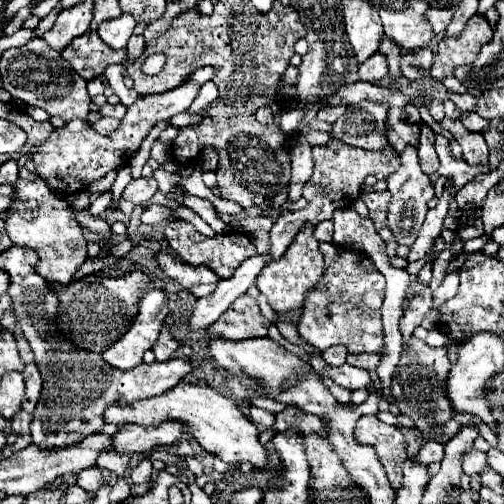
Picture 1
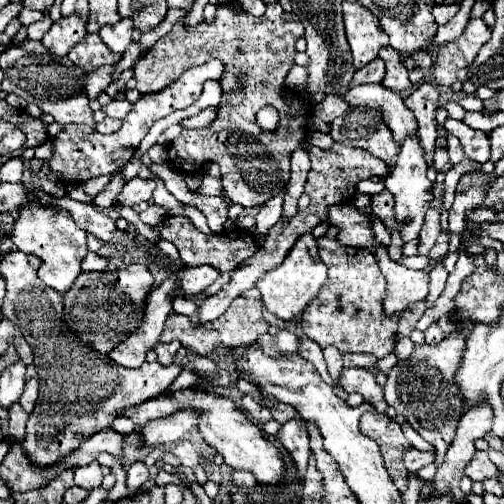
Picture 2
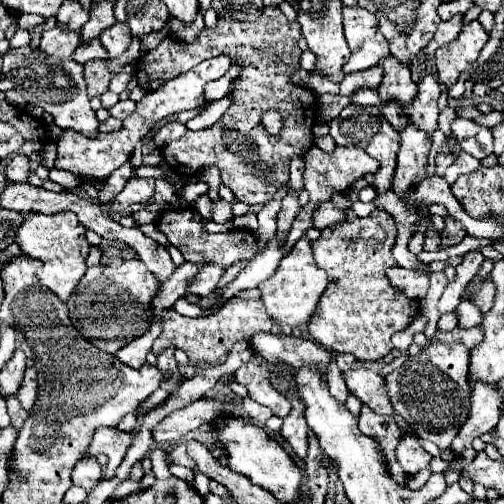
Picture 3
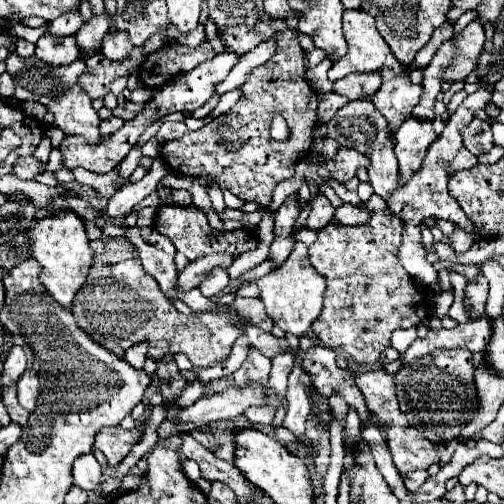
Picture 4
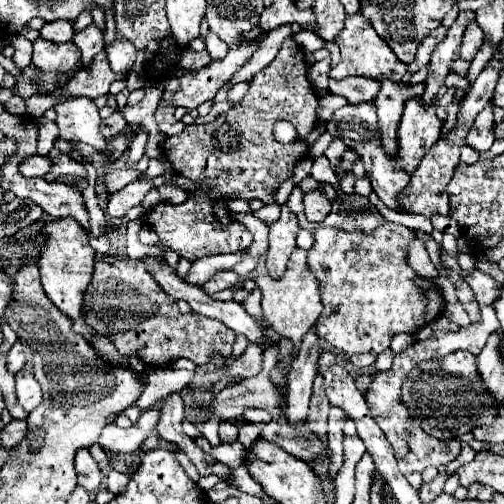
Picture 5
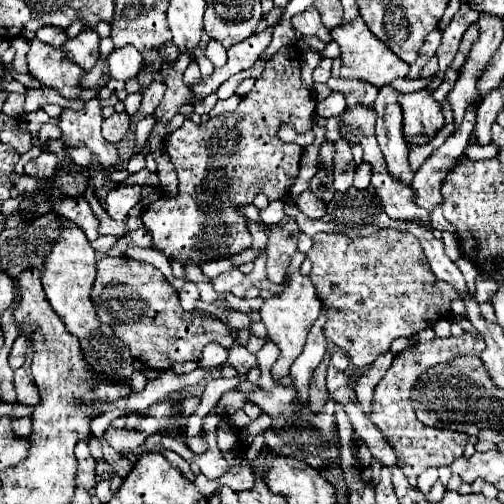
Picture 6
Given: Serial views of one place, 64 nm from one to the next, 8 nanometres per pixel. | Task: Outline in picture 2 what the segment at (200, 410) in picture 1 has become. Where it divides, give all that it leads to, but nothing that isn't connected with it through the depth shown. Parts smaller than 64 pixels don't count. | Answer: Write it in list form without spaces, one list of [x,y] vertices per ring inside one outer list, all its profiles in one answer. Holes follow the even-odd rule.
[[[184,388],[184,390],[176,390],[172,394],[162,394],[158,398],[152,398],[144,404],[126,408],[122,414],[118,416],[128,416],[134,424],[144,426],[150,420],[156,418],[164,418],[168,414],[180,412],[180,410],[196,410],[198,412],[198,424],[196,428],[200,430],[202,438],[206,444],[210,444],[228,466],[236,468],[236,470],[252,470],[256,480],[260,484],[268,484],[268,486],[282,486],[282,490],[288,490],[290,486],[280,482],[284,478],[284,468],[282,468],[282,456],[280,452],[262,436],[262,430],[258,426],[254,426],[236,406],[232,400],[216,396],[212,392],[204,392],[204,390],[194,390],[194,388]]]

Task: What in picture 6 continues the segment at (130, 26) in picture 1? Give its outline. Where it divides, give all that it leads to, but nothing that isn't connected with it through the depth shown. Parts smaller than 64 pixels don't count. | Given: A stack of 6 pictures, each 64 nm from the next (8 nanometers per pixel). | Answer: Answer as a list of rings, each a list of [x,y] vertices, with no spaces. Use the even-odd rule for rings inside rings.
[[[122,46],[112,50],[112,54],[108,56],[108,64],[110,64],[110,74],[116,80],[128,80],[134,78],[138,74],[138,70],[142,68],[142,54],[132,48],[132,46]]]

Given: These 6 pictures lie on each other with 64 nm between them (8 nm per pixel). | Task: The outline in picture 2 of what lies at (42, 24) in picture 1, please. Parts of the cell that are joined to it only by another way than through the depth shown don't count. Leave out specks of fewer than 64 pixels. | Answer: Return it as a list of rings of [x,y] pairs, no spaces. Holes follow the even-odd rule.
[[[50,18],[32,23],[27,28],[28,38],[41,41],[44,34],[51,28],[52,25],[53,21]]]

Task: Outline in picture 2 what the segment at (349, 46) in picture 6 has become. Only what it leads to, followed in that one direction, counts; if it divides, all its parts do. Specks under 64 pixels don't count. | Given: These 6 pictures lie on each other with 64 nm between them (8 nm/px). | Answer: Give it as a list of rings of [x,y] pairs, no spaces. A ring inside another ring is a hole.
[[[344,2],[344,24],[356,68],[372,62],[378,50],[388,44],[378,18],[360,2]]]

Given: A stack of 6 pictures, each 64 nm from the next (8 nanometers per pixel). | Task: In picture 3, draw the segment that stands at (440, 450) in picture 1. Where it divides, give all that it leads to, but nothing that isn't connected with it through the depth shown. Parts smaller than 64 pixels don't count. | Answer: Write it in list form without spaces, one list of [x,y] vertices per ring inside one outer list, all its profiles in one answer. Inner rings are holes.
[[[404,434],[400,440],[400,448],[396,450],[398,462],[404,468],[406,474],[416,474],[422,468],[428,468],[432,456],[424,452],[418,444],[418,438],[414,434]]]

